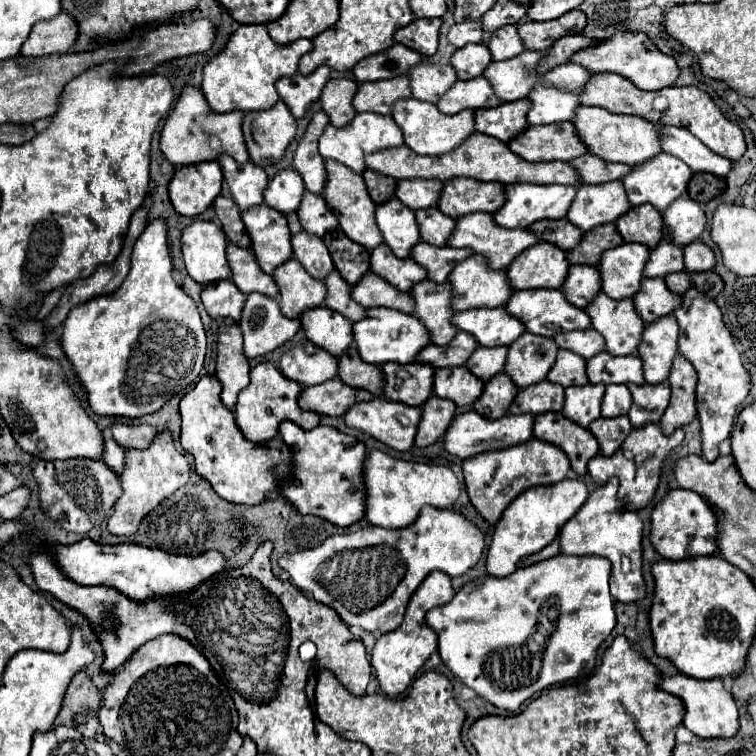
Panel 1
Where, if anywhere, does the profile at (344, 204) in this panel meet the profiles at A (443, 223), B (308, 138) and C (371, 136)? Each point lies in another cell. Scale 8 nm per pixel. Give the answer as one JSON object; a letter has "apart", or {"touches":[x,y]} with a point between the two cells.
{"A":"apart","B":{"touches":[325,174]},"C":{"touches":[344,165]}}

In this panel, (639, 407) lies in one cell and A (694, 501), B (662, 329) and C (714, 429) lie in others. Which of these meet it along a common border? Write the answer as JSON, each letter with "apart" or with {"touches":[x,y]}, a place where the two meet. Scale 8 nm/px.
{"A":"apart","B":{"touches":[655,383]},"C":"apart"}

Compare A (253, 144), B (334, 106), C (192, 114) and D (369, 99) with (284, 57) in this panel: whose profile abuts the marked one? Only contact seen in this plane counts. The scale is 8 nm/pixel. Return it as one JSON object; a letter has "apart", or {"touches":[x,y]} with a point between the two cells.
{"A":{"touches":[261,109]},"B":"apart","C":{"touches":[212,108]},"D":"apart"}

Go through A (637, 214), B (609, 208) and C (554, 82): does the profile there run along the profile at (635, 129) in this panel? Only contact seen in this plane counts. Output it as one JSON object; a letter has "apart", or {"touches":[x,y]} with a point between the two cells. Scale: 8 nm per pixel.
{"A":"apart","B":"apart","C":{"touches":[574,111]}}

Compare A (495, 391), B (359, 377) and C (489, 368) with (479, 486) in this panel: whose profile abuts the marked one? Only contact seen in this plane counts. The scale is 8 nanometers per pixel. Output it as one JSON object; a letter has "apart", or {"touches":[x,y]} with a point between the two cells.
{"A":"apart","B":"apart","C":"apart"}

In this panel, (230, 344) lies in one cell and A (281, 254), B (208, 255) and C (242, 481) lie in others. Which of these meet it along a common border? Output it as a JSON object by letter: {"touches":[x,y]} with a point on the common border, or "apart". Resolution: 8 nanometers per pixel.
{"A":"apart","B":"apart","C":{"touches":[220,393]}}

